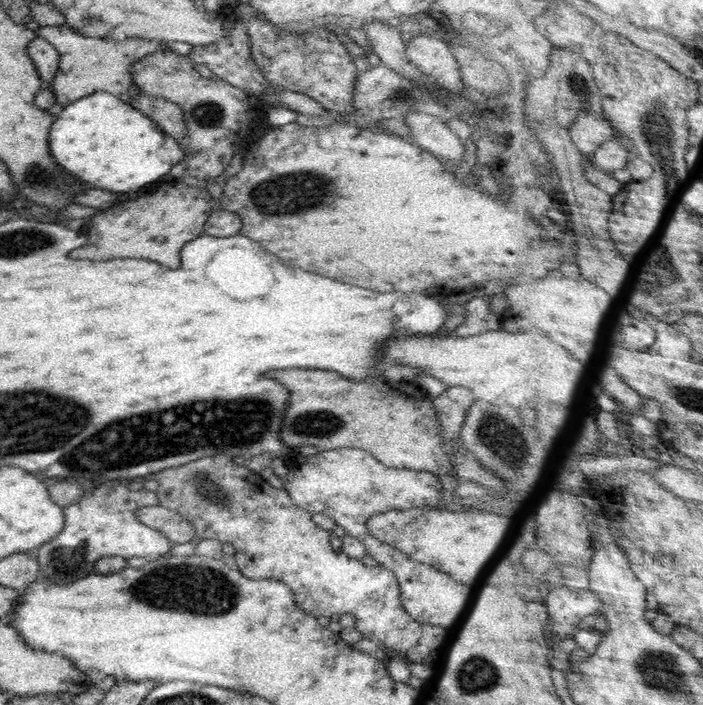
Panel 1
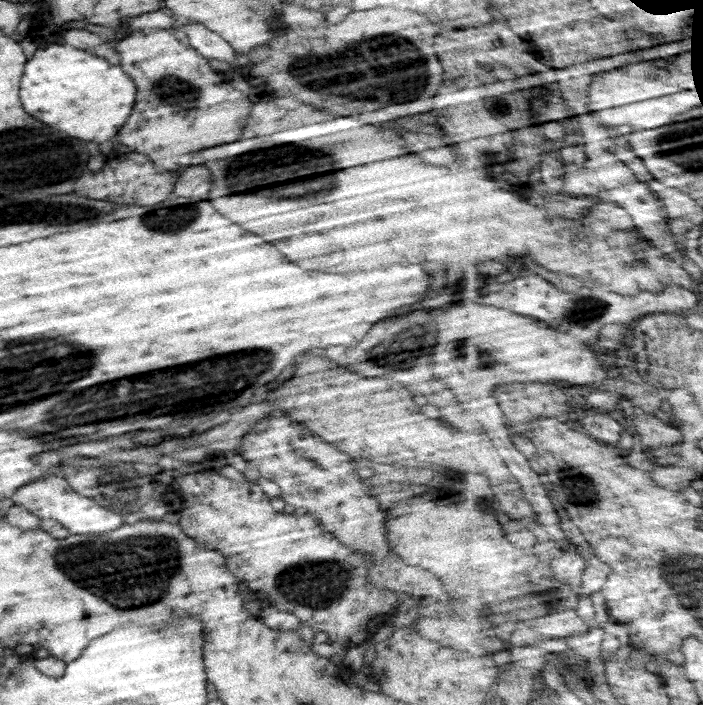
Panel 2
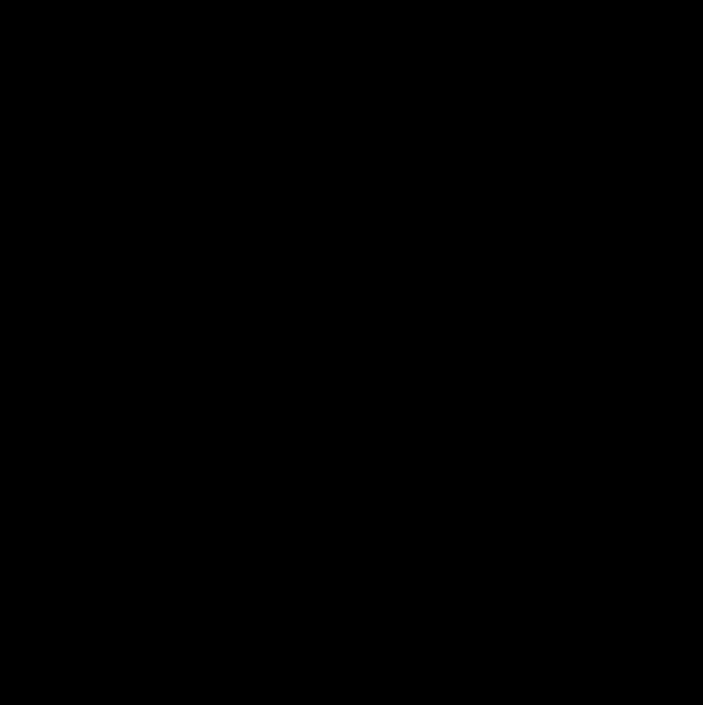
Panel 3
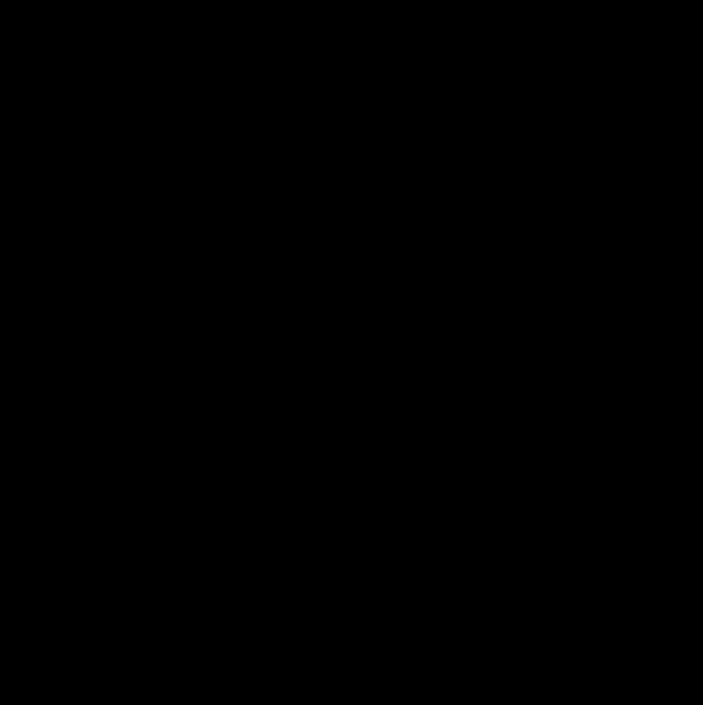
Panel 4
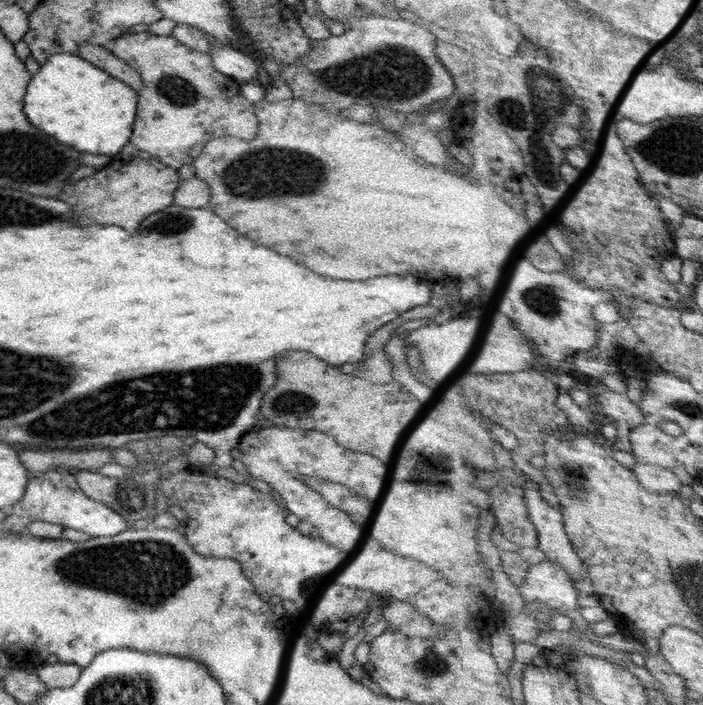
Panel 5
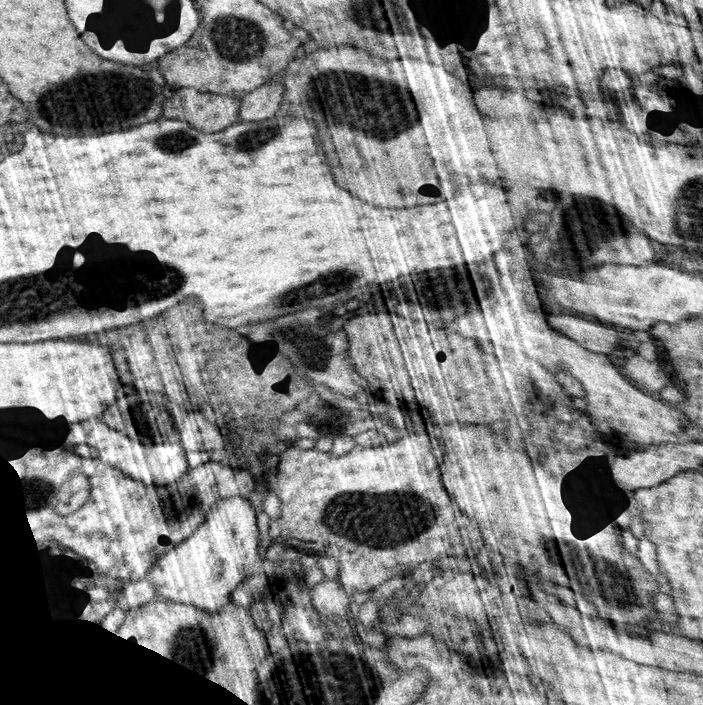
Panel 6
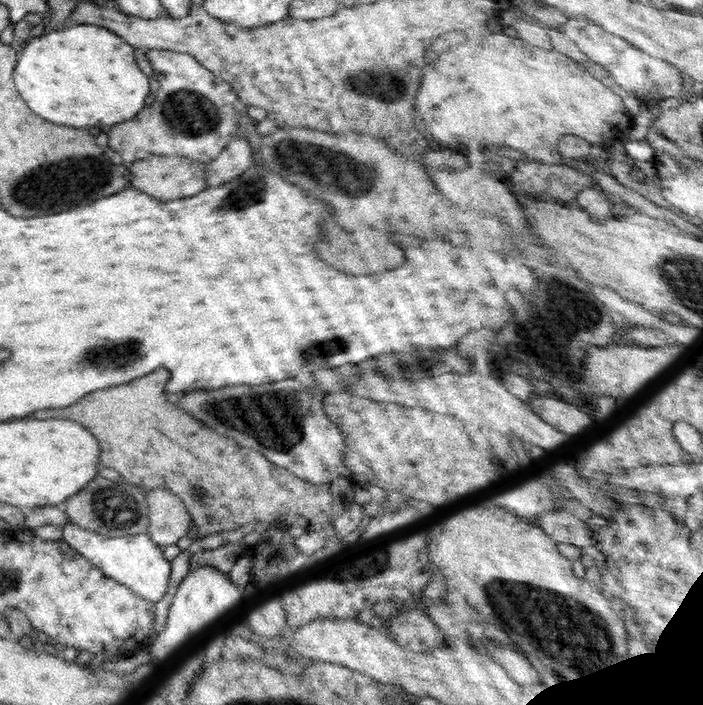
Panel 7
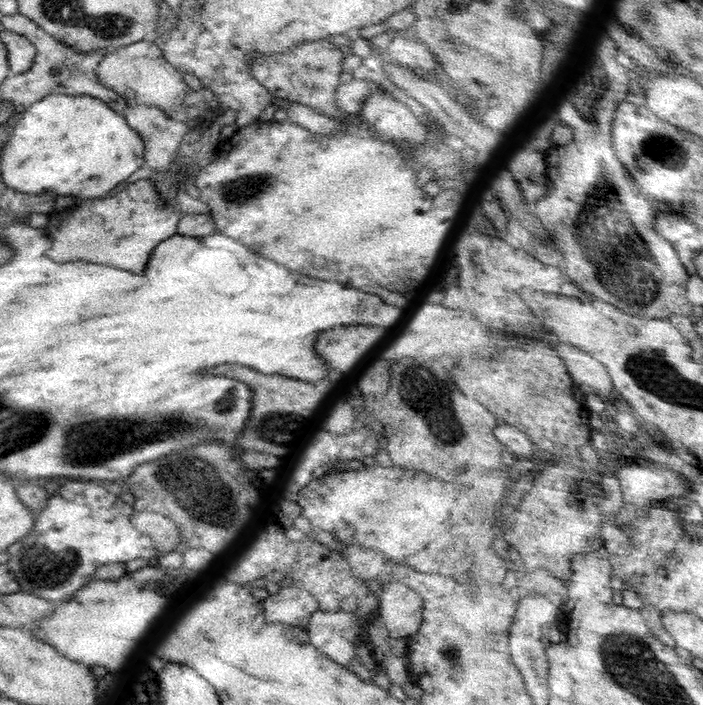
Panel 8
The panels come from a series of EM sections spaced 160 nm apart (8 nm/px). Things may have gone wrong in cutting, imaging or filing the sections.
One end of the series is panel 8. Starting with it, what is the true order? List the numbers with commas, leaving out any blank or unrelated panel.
8, 1, 5, 2, 6, 7

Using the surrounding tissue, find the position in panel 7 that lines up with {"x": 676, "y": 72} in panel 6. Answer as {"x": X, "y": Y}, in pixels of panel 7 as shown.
{"x": 632, "y": 140}

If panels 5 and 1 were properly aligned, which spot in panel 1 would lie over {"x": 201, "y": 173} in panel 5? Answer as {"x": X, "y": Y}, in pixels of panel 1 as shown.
{"x": 238, "y": 196}

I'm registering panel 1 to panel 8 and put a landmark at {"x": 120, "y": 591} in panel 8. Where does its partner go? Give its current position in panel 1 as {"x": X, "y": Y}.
{"x": 131, "y": 587}

